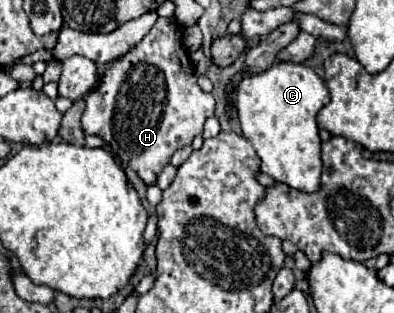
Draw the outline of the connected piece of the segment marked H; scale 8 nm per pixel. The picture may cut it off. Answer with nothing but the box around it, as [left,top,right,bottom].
[82,17,216,185]

